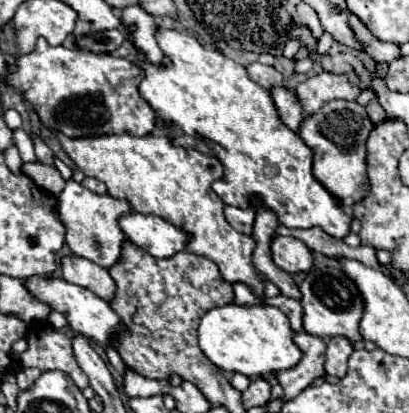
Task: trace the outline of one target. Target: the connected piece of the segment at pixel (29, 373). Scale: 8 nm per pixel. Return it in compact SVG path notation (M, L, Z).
M21 368L17 372L17 384L19 384L19 388L27 390L39 378L39 374L41 374L39 368Z

